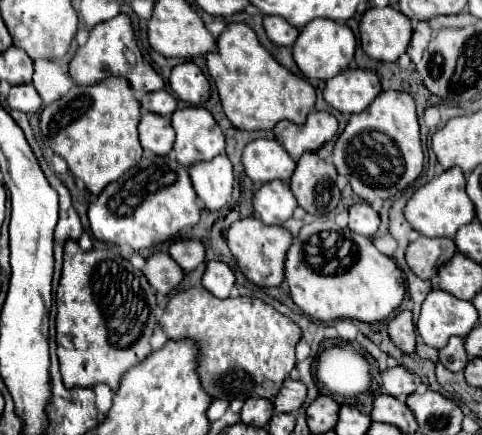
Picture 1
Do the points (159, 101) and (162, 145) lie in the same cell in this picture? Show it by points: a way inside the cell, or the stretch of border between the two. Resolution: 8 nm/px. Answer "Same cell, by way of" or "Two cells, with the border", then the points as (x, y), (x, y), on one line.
Two cells, with the border (142, 109), (149, 110), (150, 112), (156, 114), (161, 114), (162, 116), (171, 117)

